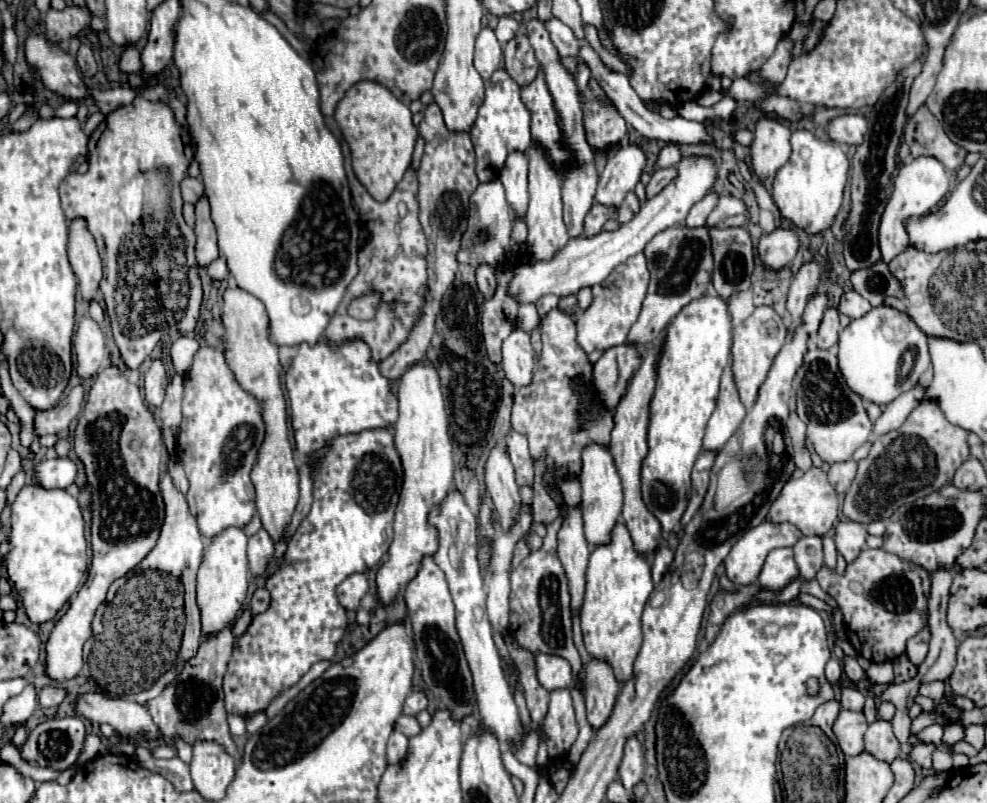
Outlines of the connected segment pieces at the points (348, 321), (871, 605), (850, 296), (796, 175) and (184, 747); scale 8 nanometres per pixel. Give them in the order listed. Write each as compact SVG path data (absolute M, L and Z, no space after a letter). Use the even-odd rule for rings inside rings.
M348 168L348 182L352 190L354 204L358 208L360 222L368 230L370 238L366 246L358 252L358 264L360 272L358 276L350 282L342 304L338 306L336 314L332 316L328 328L326 328L326 338L330 342L340 342L342 338L360 338L364 340L370 350L374 360L384 360L388 358L404 340L416 318L420 316L420 308L424 304L424 294L426 294L426 236L422 232L420 220L418 220L418 178L416 172L410 168L406 176L400 180L396 190L386 202L376 202L368 190L360 184L360 180L350 172ZM368 290L378 290L384 292L384 308L378 312L378 316L372 322L362 322L356 318L350 318L346 308L350 300L362 292Z
M862 550L860 556L846 566L844 574L822 566L816 580L828 592L844 618L850 644L870 662L892 662L906 652L906 642L928 624L930 574L914 564L902 562L886 550Z
M846 292L844 296L842 296L842 300L840 300L840 306L838 306L838 312L842 312L842 314L846 314L846 316L850 316L852 320L856 320L856 318L862 318L864 314L868 314L872 310L872 306L870 306L870 302L866 300L866 298L862 298L858 292Z
M794 130L790 144L792 156L774 178L774 204L780 210L780 216L790 220L796 228L810 236L822 234L834 224L834 218L842 206L850 162L838 144L824 142L808 130Z
M176 738L176 740L168 740L168 742L174 744L174 746L178 748L178 756L180 756L186 764L192 762L192 746L190 746L190 744L186 744L186 742L180 740L180 738Z

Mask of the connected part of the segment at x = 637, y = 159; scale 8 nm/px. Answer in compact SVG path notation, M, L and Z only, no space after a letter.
M622 144L608 156L598 180L596 202L606 206L620 206L624 196L636 188L646 168L646 152L636 144Z

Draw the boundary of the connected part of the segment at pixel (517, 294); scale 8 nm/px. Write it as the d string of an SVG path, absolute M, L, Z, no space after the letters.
M682 158L678 164L678 178L672 180L660 194L642 204L640 212L624 226L614 232L600 232L596 236L582 236L576 240L568 240L568 244L548 262L528 260L522 266L514 268L514 276L508 282L508 296L512 296L518 304L536 304L544 294L578 294L584 286L600 284L608 278L614 266L622 264L626 258L644 250L648 240L658 232L684 224L690 208L706 196L716 180L716 166L712 158Z

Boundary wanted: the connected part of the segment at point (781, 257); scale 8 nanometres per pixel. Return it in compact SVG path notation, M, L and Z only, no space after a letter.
M778 228L770 234L764 234L758 244L758 256L768 270L782 270L798 250L798 238L792 230Z

